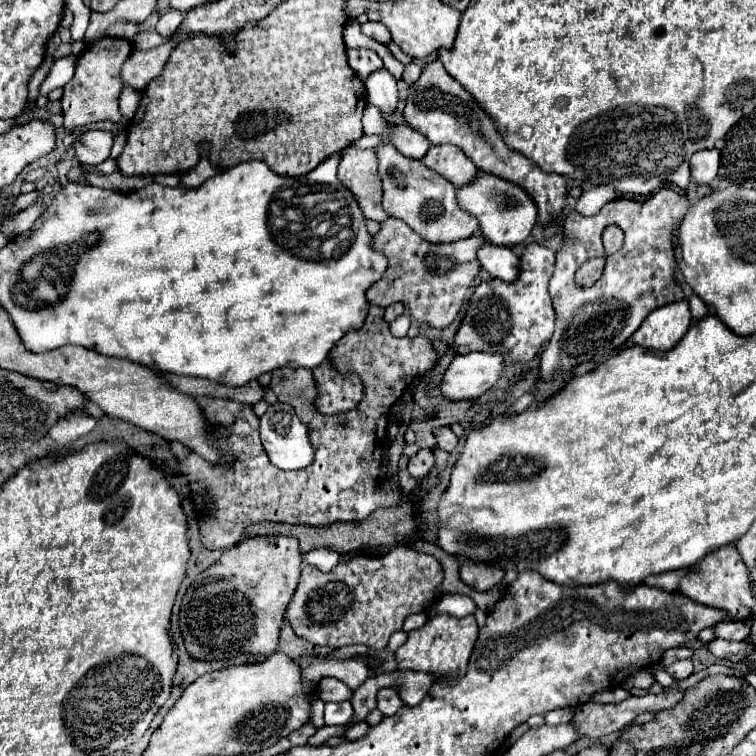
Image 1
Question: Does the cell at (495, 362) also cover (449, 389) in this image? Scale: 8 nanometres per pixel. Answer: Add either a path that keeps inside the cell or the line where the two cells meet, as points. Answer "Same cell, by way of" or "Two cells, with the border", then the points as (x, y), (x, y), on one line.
Same cell, by way of (469, 370), (460, 378)

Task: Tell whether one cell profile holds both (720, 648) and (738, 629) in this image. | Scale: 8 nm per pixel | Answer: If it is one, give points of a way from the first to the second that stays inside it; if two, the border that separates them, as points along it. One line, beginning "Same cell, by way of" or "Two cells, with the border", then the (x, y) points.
Two cells, with the border (716, 637), (725, 639), (727, 641), (744, 641)

